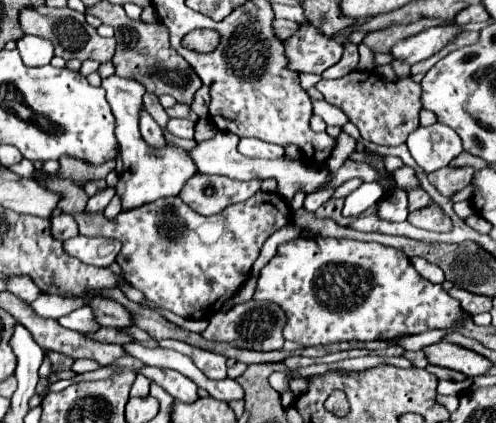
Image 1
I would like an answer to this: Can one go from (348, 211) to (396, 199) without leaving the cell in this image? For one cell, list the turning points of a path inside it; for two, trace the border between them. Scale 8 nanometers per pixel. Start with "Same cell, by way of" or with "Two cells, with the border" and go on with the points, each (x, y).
Two cells, with the border (372, 210), (373, 208), (375, 208), (376, 203), (386, 194), (386, 191)

